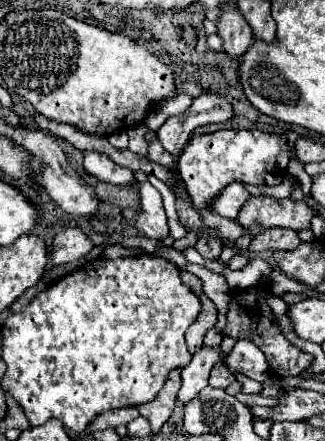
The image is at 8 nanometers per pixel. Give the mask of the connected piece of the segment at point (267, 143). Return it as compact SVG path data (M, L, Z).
M217 130L211 134L197 134L191 136L187 142L181 160L177 162L179 176L185 180L187 192L193 198L195 210L201 214L203 222L217 230L217 234L223 240L235 240L241 234L247 234L245 228L241 228L235 220L221 218L213 212L207 210L207 204L213 196L217 196L227 184L235 180L245 180L249 184L265 184L265 174L271 172L275 176L287 174L287 164L289 164L289 148L287 148L287 138L277 136L277 134L267 134L261 130Z

